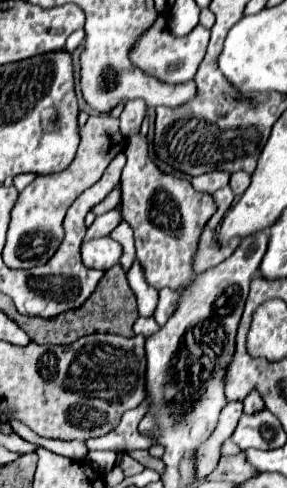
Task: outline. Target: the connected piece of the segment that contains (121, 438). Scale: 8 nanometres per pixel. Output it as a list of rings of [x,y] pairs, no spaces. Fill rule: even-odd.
[[[144,401],[140,407],[130,409],[128,413],[122,415],[120,423],[116,425],[116,429],[112,429],[110,433],[106,433],[104,437],[92,437],[86,441],[88,449],[110,449],[110,451],[134,451],[134,449],[150,449],[156,441],[142,437],[138,433],[138,423],[142,419],[142,415],[146,413],[148,401]]]

